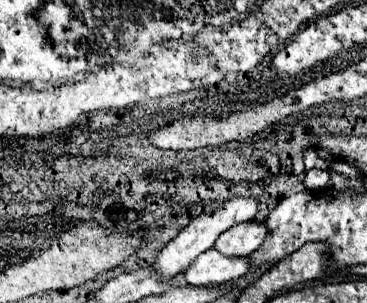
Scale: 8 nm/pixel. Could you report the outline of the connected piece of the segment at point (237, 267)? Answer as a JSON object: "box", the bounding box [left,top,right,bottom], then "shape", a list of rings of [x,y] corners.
{"box":[185,250,249,286],"shape":[[[207,250],[185,270],[185,280],[191,286],[229,282],[243,276],[247,264],[249,264],[249,258],[227,260],[227,256],[217,254],[217,250]]]}

